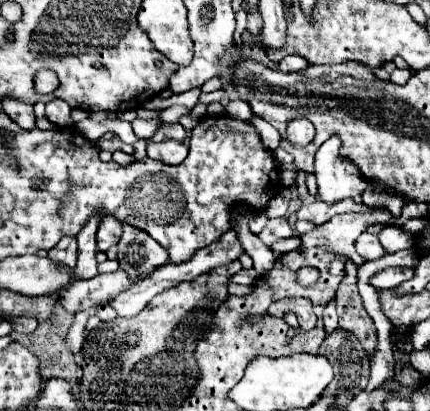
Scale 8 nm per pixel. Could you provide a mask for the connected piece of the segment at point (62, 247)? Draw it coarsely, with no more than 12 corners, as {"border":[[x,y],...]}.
{"border":[[63,237],[51,251],[53,261],[75,265],[77,241]]}

